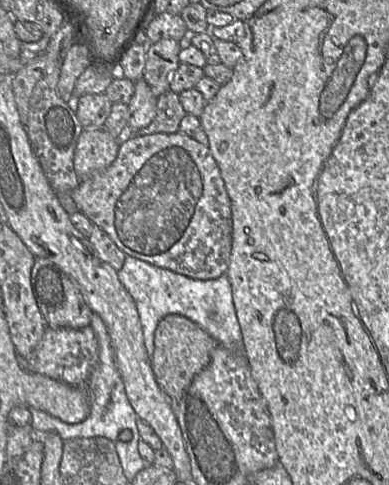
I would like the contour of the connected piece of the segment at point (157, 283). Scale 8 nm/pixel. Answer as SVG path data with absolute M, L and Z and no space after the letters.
M127 255L117 276L136 304L149 356L154 350L154 332L158 322L170 314L181 315L198 324L225 348L242 349L240 326L226 273L215 279L194 279Z

